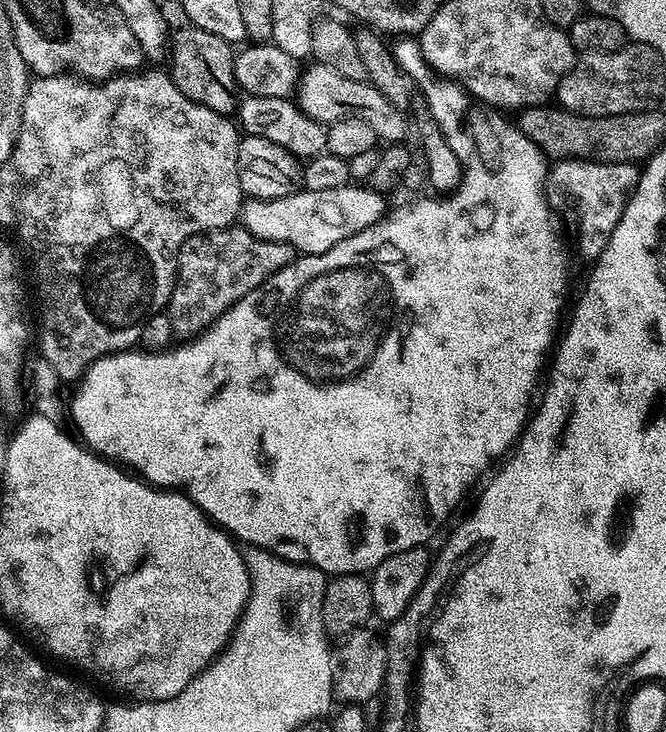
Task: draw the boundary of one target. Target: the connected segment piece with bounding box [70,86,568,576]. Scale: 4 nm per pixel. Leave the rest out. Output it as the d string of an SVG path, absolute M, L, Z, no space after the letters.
M459 86L453 87L453 89L452 100L444 102L444 113L435 114L435 119L437 122L443 123L444 130L450 130L454 133L455 152L463 172L460 184L455 189L441 195L439 197L441 200L420 200L424 198L416 198L413 199L416 200L413 204L404 204L401 208L394 209L393 212L391 209L376 224L344 238L324 253L297 255L296 259L291 260L282 270L278 270L273 276L266 278L266 282L262 282L262 286L250 290L250 294L246 294L237 304L230 306L230 310L226 310L226 314L219 316L215 324L209 326L199 336L189 339L185 343L188 344L185 348L173 346L163 352L125 350L115 352L113 356L104 356L101 360L94 361L75 385L75 388L77 387L76 393L70 396L70 420L72 416L77 430L80 431L81 437L79 436L79 439L91 451L127 466L133 473L143 477L147 483L161 490L183 489L213 524L227 530L237 541L243 542L245 540L245 545L264 548L267 552L273 552L284 560L311 564L313 568L322 570L325 574L331 574L332 576L371 573L372 569L378 567L383 560L390 558L390 554L398 554L402 550L419 548L427 545L429 543L427 540L434 539L436 531L447 522L448 515L459 506L460 499L467 494L468 487L488 467L491 469L520 439L520 433L530 419L530 409L534 404L532 391L535 390L536 383L538 383L538 388L542 380L542 369L549 363L554 341L562 328L562 317L565 315L564 303L568 300L568 252L564 249L564 244L560 241L560 236L556 233L551 218L548 217L548 200L544 197L544 188L546 189L550 164L544 155L544 151L538 146L534 146L534 142L530 142L530 138L526 138L526 134L522 134L513 121L511 124L504 117L507 115L493 110L483 102L477 102Z

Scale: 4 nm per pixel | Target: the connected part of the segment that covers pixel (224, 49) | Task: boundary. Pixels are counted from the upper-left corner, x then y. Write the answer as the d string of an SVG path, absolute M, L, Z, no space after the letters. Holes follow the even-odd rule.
M188 26L185 32L173 31L170 40L175 45L170 52L170 61L172 60L170 75L178 86L178 90L182 90L186 98L218 114L231 117L238 108L238 96L228 92L228 83L231 85L234 80L233 65L228 61L234 52L233 45L217 36L209 36L208 33L195 26ZM206 42L208 42L208 49L200 48ZM176 44L180 48L176 48ZM226 58L227 62L224 61Z

